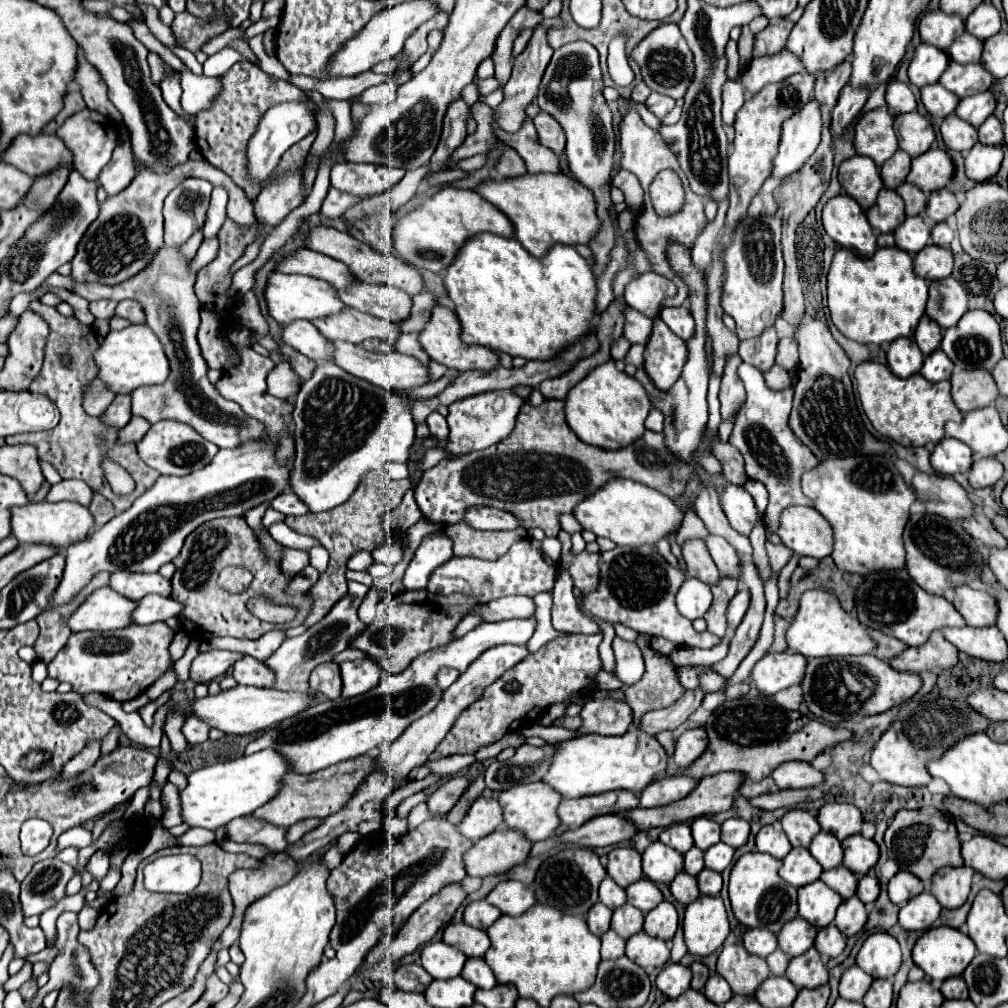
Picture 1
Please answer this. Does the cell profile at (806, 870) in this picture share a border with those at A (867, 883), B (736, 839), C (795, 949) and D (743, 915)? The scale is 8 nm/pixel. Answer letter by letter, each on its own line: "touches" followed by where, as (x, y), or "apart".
A: apart
B: apart
C: apart
D: touches (782, 878)

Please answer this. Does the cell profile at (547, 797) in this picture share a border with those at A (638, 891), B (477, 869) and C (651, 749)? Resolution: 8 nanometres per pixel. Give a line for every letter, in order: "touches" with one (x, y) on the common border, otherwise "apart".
A: apart
B: touches (520, 833)
C: touches (552, 787)

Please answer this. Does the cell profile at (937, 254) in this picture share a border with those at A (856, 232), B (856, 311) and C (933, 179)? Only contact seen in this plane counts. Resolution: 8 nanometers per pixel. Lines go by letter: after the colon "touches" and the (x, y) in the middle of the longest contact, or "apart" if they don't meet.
A: apart
B: touches (915, 272)
C: apart

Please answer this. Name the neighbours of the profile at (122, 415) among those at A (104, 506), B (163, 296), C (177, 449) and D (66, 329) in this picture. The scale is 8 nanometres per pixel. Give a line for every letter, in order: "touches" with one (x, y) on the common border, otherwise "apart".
A: apart
B: touches (130, 405)
C: apart
D: touches (105, 425)

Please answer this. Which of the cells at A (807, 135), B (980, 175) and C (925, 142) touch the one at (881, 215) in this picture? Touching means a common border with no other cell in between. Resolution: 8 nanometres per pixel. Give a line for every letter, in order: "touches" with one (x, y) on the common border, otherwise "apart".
A: apart
B: apart
C: apart

